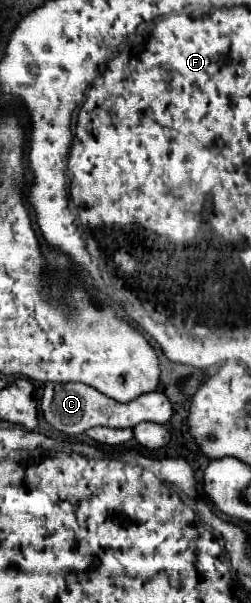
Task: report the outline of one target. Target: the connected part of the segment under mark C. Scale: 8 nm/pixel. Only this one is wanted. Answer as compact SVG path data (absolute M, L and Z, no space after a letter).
M51 381L45 383L41 411L51 427L55 427L57 431L63 431L67 435L81 435L95 425L135 427L143 421L167 423L173 415L171 401L167 399L167 395L163 391L151 391L151 393L145 393L145 395L133 399L131 403L119 403L85 383L51 383Z

